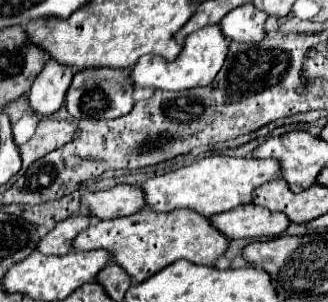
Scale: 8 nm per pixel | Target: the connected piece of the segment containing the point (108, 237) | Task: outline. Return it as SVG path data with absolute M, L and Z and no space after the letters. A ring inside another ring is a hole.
M142 208L136 214L116 220L92 220L92 224L74 238L72 246L80 252L98 248L108 250L112 262L140 282L176 260L192 260L192 264L212 266L216 258L226 252L228 240L224 240L220 232L212 232L212 228L208 228L208 218L196 216L196 212L148 212L148 208Z

